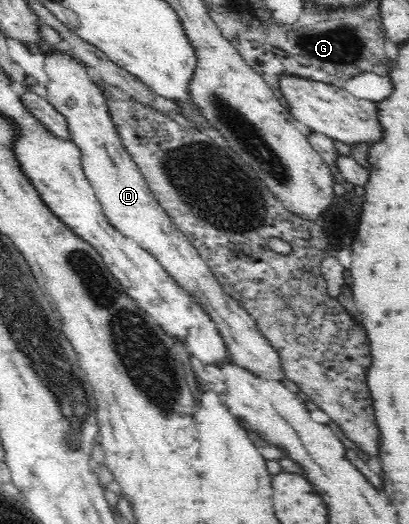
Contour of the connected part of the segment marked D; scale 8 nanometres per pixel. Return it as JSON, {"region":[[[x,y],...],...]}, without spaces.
{"region":[[[53,47],[45,51],[45,72],[48,74],[48,82],[42,90],[46,99],[55,107],[55,110],[65,117],[68,124],[68,139],[73,141],[82,155],[82,167],[88,181],[91,183],[103,212],[108,221],[123,236],[139,243],[147,249],[163,266],[164,269],[184,288],[188,290],[203,306],[208,315],[216,322],[222,334],[227,349],[231,352],[233,363],[244,370],[252,372],[255,376],[264,376],[264,379],[272,380],[276,384],[283,384],[289,377],[285,375],[283,361],[277,351],[272,348],[271,343],[261,334],[256,320],[229,296],[216,279],[213,271],[192,245],[192,242],[177,228],[159,202],[154,197],[147,181],[143,178],[137,163],[129,155],[120,134],[118,127],[113,122],[110,108],[108,108],[108,97],[105,89],[95,81],[89,68],[82,63],[82,60],[72,55],[72,51],[65,51]]]}

